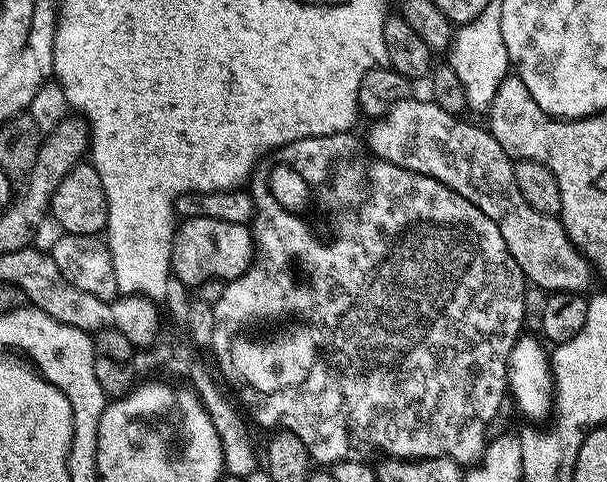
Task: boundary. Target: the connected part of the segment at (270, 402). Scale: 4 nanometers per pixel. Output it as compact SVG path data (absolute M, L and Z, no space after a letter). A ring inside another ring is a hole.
M342 131L321 137L309 137L296 143L290 143L276 149L277 159L291 161L313 187L319 187L319 201L325 201L331 217L331 223L337 223L337 241L327 247L329 235L317 241L319 231L317 215L309 213L305 207L291 207L279 211L271 195L261 185L263 173L251 174L249 190L255 200L256 228L267 223L267 235L271 239L260 238L257 243L257 261L252 262L241 277L227 283L224 296L214 305L215 317L233 321L235 339L239 343L249 345L273 345L287 337L293 337L297 331L303 331L311 337L313 357L311 365L303 379L291 385L283 385L277 389L265 389L263 411L255 411L250 418L263 427L288 431L301 437L301 445L309 449L312 460L319 465L334 465L339 462L361 462L370 460L370 455L380 451L380 456L393 459L451 459L460 465L474 465L483 458L483 450L487 448L489 434L487 426L499 415L503 407L503 398L509 395L507 386L507 362L513 345L524 334L523 318L527 315L527 291L529 284L523 278L517 261L513 261L513 253L509 253L509 245L505 245L505 237L501 237L501 229L473 205L473 201L465 201L461 193L449 189L449 185L441 185L433 177L425 177L421 173L401 173L401 168L393 169L393 164L379 159L367 150L364 140L351 131Z

